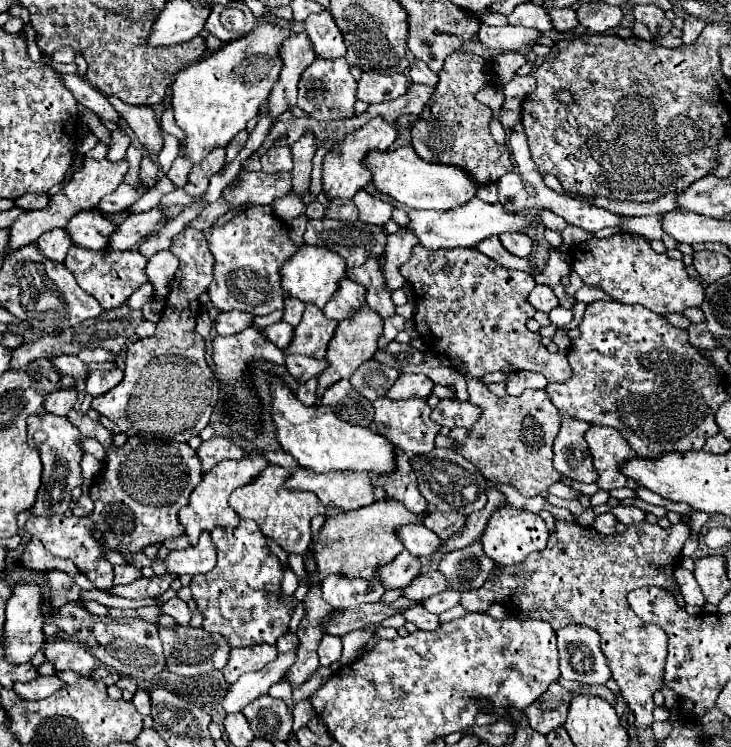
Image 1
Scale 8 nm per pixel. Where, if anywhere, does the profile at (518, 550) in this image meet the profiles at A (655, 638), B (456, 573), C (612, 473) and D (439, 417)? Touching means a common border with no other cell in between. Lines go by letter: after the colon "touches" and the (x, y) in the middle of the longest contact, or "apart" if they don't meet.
A: touches (529, 554)
B: touches (485, 554)
C: apart
D: apart

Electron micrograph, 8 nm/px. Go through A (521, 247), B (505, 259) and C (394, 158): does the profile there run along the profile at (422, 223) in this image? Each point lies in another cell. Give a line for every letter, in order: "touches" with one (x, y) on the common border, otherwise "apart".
A: touches (512, 231)
B: touches (484, 239)
C: touches (441, 209)

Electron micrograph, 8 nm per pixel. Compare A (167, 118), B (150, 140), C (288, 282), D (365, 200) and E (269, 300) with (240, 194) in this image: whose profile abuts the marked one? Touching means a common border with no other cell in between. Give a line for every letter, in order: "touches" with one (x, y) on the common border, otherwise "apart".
A: apart
B: apart
C: apart
D: apart
E: touches (262, 204)

